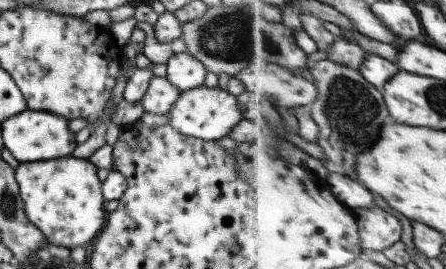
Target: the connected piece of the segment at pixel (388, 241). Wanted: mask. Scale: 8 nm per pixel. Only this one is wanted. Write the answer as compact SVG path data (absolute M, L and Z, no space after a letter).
M378 206L353 210L359 224L361 249L384 253L403 236L403 226L399 218L385 212Z

